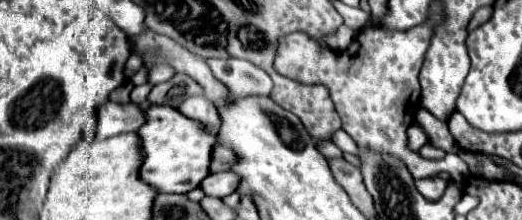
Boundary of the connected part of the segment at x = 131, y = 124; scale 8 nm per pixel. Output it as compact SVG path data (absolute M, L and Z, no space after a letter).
M104 103L96 113L96 137L106 139L120 133L132 133L144 123L144 113L138 105L126 103Z

